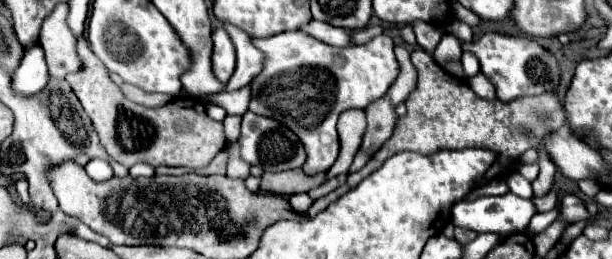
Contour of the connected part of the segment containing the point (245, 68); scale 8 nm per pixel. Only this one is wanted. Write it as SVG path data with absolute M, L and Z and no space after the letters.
M223 23L223 27L231 35L235 51L237 51L237 65L235 65L235 71L229 79L229 83L225 85L225 91L237 91L237 89L245 87L261 71L263 53L251 45L251 37L245 31L241 31L229 23Z

